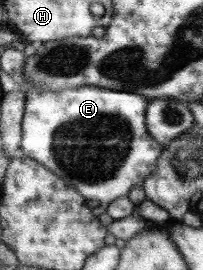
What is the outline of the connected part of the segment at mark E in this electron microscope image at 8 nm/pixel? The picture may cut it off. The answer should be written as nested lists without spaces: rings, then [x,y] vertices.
[[[30,87],[24,91],[25,96],[25,113],[22,121],[22,141],[21,141],[21,152],[32,160],[37,160],[40,164],[51,169],[53,173],[63,177],[65,181],[73,189],[77,189],[89,202],[93,202],[95,208],[94,213],[96,216],[107,212],[108,205],[116,199],[123,196],[128,196],[131,192],[131,188],[136,185],[141,185],[151,175],[152,171],[155,171],[157,160],[159,158],[160,151],[163,150],[163,146],[159,144],[151,134],[148,133],[147,121],[146,121],[146,110],[148,104],[148,98],[142,96],[140,93],[133,92],[120,92],[119,90],[104,90],[104,88],[65,88],[64,90],[57,90],[52,92],[45,88]]]

